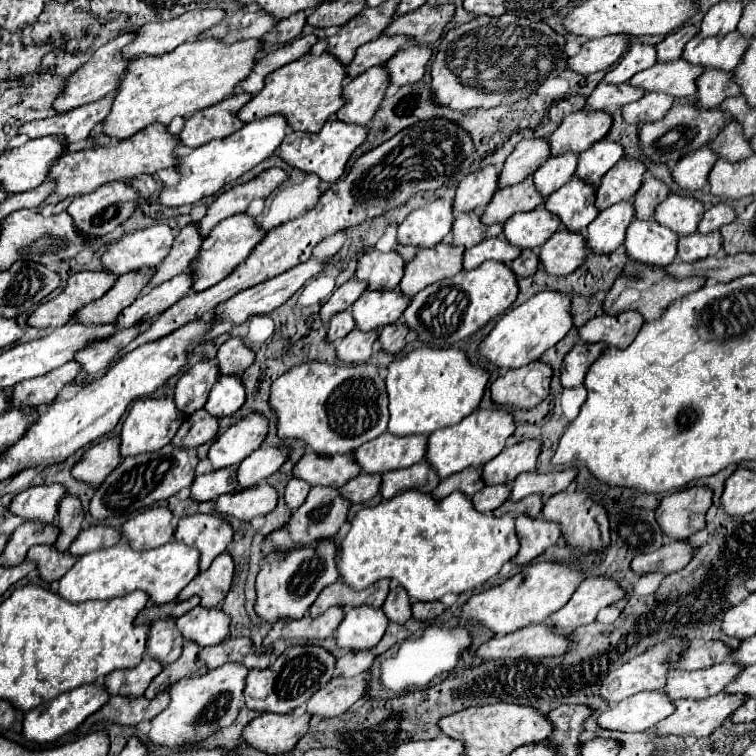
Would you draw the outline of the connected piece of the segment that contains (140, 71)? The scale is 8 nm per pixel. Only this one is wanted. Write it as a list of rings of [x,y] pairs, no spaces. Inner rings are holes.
[[[203,38],[185,42],[161,58],[137,58],[137,62],[129,62],[121,76],[111,110],[103,120],[103,134],[121,142],[155,122],[169,126],[177,116],[189,118],[197,110],[229,98],[237,82],[241,82],[241,78],[249,74],[249,68],[253,68],[259,50],[261,42],[255,38],[237,44]]]

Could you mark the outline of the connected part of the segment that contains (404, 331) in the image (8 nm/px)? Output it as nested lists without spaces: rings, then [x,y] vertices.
[[[397,322],[397,324],[389,324],[381,330],[379,334],[379,342],[383,346],[383,350],[391,352],[391,354],[399,354],[405,346],[405,336],[409,334],[409,326],[405,322]]]

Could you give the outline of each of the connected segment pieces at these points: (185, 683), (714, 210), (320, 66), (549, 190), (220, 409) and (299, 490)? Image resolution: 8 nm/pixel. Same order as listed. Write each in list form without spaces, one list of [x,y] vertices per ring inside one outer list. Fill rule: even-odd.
[[[227,662],[215,670],[209,670],[203,676],[189,676],[175,682],[171,688],[171,704],[155,720],[151,720],[149,742],[167,746],[199,742],[215,730],[233,724],[243,706],[243,688],[247,674],[249,668],[245,664]],[[209,678],[213,678],[213,682]]]
[[[723,202],[721,204],[715,204],[715,206],[711,206],[705,212],[703,220],[699,222],[699,232],[701,234],[707,234],[707,232],[713,232],[713,230],[719,230],[723,224],[733,222],[735,216],[737,214],[735,214],[735,210],[729,204],[723,204]]]
[[[323,52],[321,56],[305,54],[299,60],[289,62],[283,68],[269,74],[265,78],[263,90],[239,110],[237,118],[247,124],[271,114],[281,114],[291,130],[315,134],[335,114],[335,110],[339,110],[345,104],[345,100],[341,98],[343,80],[345,80],[345,66],[337,62],[333,54],[329,52]]]
[[[559,154],[559,156],[551,156],[539,170],[535,170],[533,180],[537,190],[543,196],[553,194],[555,190],[559,190],[563,184],[567,184],[575,170],[577,170],[577,154]]]
[[[219,376],[215,382],[209,400],[205,404],[205,410],[213,414],[215,418],[231,416],[237,412],[245,402],[245,384],[239,376]]]
[[[291,478],[287,488],[285,488],[285,502],[287,502],[287,506],[289,508],[299,508],[305,502],[309,490],[311,490],[311,486],[305,480]]]

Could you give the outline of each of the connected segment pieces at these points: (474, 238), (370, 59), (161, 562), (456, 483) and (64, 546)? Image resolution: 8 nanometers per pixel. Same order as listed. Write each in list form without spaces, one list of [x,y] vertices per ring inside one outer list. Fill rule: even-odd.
[[[471,210],[471,212],[457,214],[457,218],[453,222],[453,230],[451,230],[451,236],[453,236],[451,242],[465,246],[465,248],[473,248],[481,240],[485,240],[489,236],[499,236],[501,232],[503,232],[503,224],[485,226],[481,222],[481,216],[475,210]]]
[[[379,36],[375,42],[371,40],[369,44],[363,44],[355,52],[353,62],[347,66],[347,78],[353,80],[355,76],[369,70],[371,66],[385,64],[407,42],[409,42],[409,38],[385,38],[385,36]]]
[[[127,540],[81,556],[81,560],[59,580],[59,594],[69,602],[111,600],[133,590],[145,590],[157,604],[171,602],[199,574],[199,550],[181,542],[167,542],[151,550],[133,550]]]
[[[469,468],[469,470],[461,470],[457,474],[451,474],[449,478],[443,478],[441,484],[433,490],[433,496],[437,500],[449,496],[451,492],[459,490],[465,492],[467,496],[473,496],[475,492],[479,492],[485,486],[483,478],[481,478],[481,470],[479,468]]]
[[[65,496],[59,504],[59,540],[57,546],[61,546],[61,550],[69,550],[71,542],[77,538],[77,534],[83,528],[83,518],[85,518],[85,510],[81,506],[81,500],[77,496]]]

